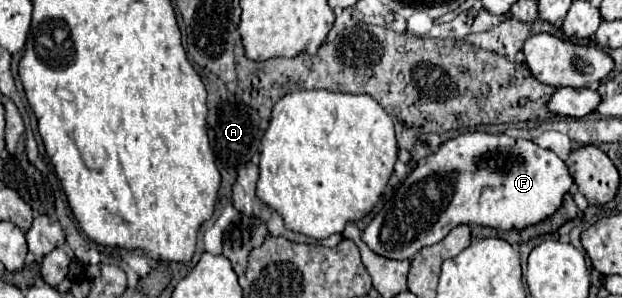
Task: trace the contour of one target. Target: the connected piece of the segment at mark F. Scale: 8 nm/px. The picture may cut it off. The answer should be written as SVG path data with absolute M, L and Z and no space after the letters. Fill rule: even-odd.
M471 131L471 133L463 133L455 139L449 139L447 143L443 143L439 147L437 153L431 153L427 159L425 159L425 165L417 165L413 169L413 173L403 181L403 185L397 187L395 195L393 195L393 201L387 203L375 217L373 221L365 227L363 231L363 241L377 253L377 255L383 255L383 257L389 257L389 259L413 259L413 255L421 249L421 247L427 247L427 245L435 245L439 243L441 239L447 237L447 233L457 227L457 225L483 225L483 227L493 227L493 229L527 229L539 221L545 221L547 217L551 217L551 213L555 213L555 209L559 209L561 201L563 201L563 195L571 189L573 185L573 177L569 175L567 171L567 165L561 161L561 157L549 149L543 149L539 145L535 145L533 141L529 139L513 139L505 133L499 133L499 135L491 135L491 133L481 133L481 131Z

